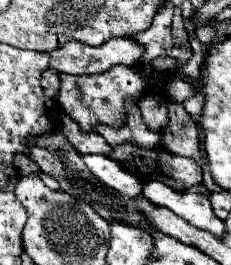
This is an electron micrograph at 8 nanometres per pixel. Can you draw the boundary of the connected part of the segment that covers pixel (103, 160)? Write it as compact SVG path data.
M87 154L83 156L87 168L109 188L121 192L121 194L127 194L131 198L137 196L137 192L141 192L141 180L127 172L125 168L121 168L119 162L107 158L107 156L95 156L95 154Z

